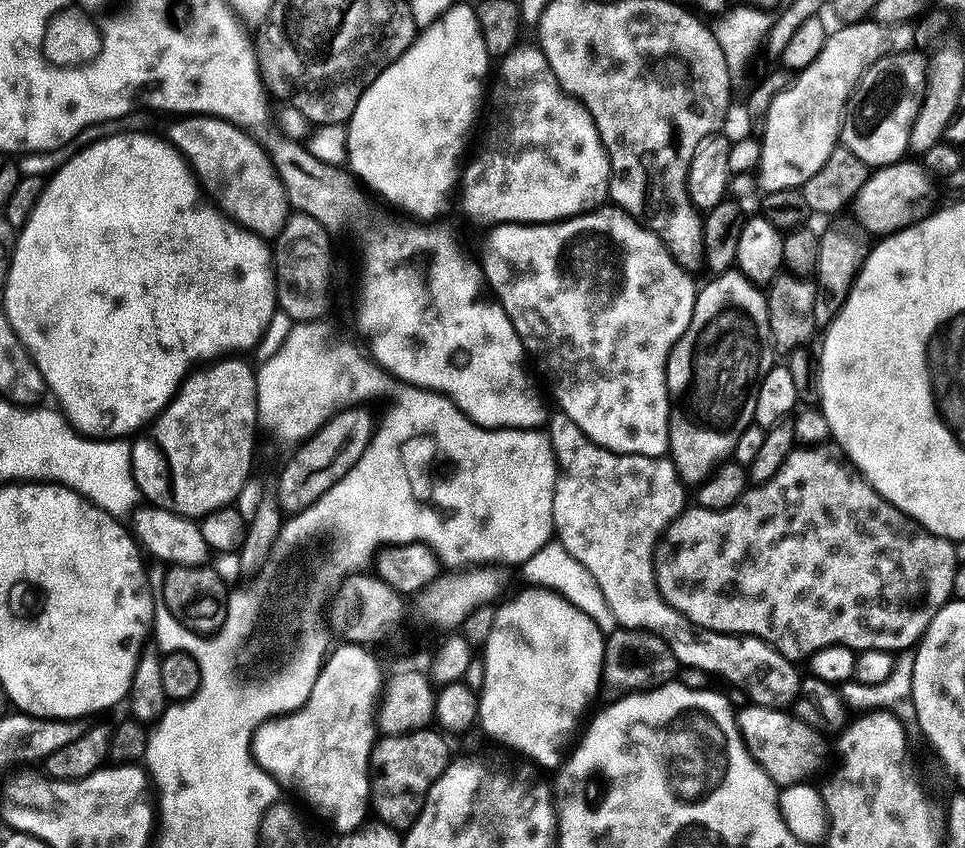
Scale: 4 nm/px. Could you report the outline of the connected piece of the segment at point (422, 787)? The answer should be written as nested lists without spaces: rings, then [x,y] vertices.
[[[421,730],[401,736],[381,735],[372,747],[370,769],[370,808],[377,812],[379,823],[388,824],[397,830],[407,830],[424,805],[430,786],[446,770],[450,763],[448,744],[439,731]]]

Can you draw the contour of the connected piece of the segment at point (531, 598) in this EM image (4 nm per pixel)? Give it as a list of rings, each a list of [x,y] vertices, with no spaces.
[[[537,588],[524,591],[495,609],[493,628],[482,643],[484,685],[478,693],[478,724],[484,727],[486,735],[493,736],[500,743],[497,745],[531,760],[541,769],[556,770],[566,759],[566,753],[585,719],[584,711],[588,703],[595,698],[596,691],[602,685],[606,636],[589,616],[566,603],[556,593]]]

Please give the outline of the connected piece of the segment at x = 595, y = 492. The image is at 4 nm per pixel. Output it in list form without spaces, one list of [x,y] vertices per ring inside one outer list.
[[[563,414],[553,415],[547,421],[546,435],[552,443],[552,453],[556,456],[558,469],[552,503],[555,539],[566,550],[570,550],[570,554],[574,554],[574,558],[578,558],[578,562],[582,562],[586,570],[590,570],[594,582],[598,582],[598,590],[602,590],[602,595],[606,598],[606,606],[614,610],[617,625],[621,628],[639,628],[661,636],[676,656],[677,665],[684,667],[685,664],[688,668],[721,676],[726,683],[741,688],[749,696],[747,699],[751,703],[767,708],[791,705],[800,692],[800,676],[796,673],[797,665],[793,661],[778,654],[778,650],[756,636],[711,632],[699,628],[697,624],[691,624],[681,612],[665,602],[658,590],[656,546],[666,529],[679,518],[686,507],[686,484],[681,480],[680,471],[671,459],[664,456],[630,456],[622,452],[611,452],[609,448],[600,448]]]

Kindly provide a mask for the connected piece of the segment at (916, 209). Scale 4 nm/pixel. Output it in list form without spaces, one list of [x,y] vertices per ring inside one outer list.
[[[911,158],[896,161],[895,164],[885,164],[877,167],[869,175],[856,199],[858,206],[857,219],[864,224],[867,231],[876,238],[892,235],[909,228],[917,220],[924,219],[933,211],[932,180],[923,163],[916,164]]]

